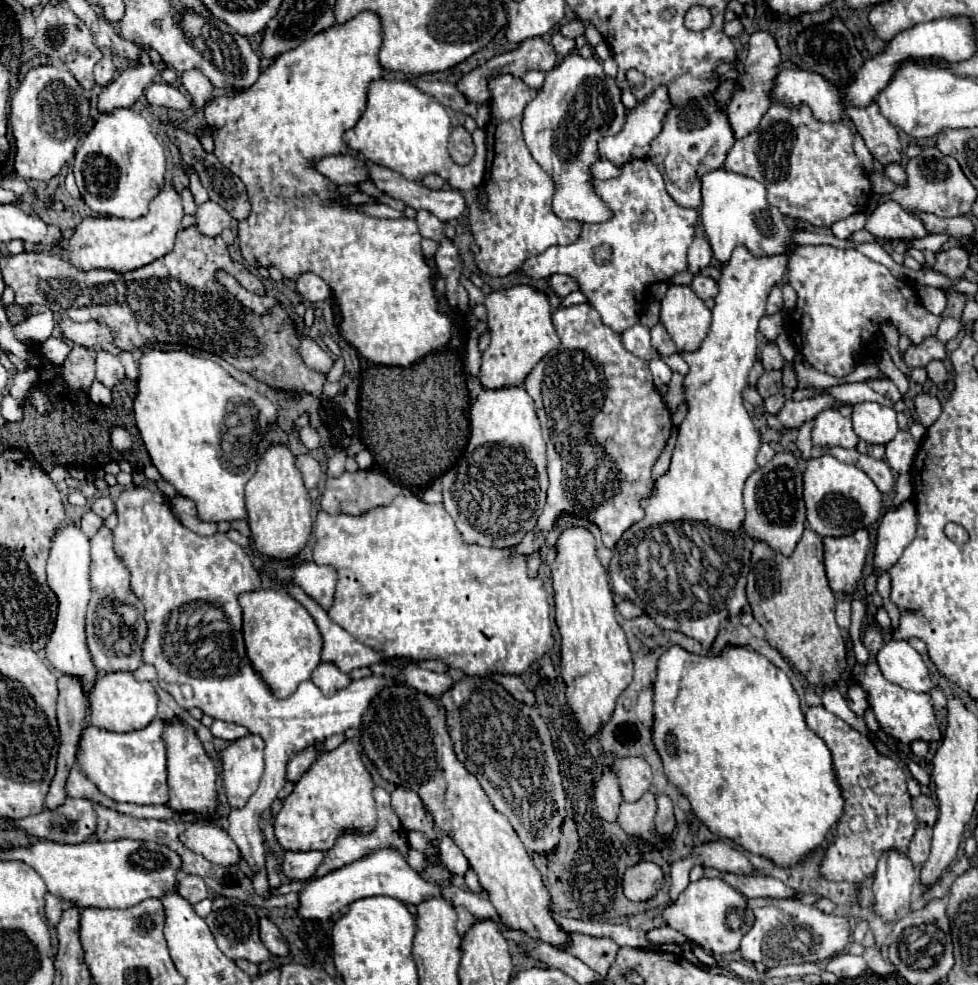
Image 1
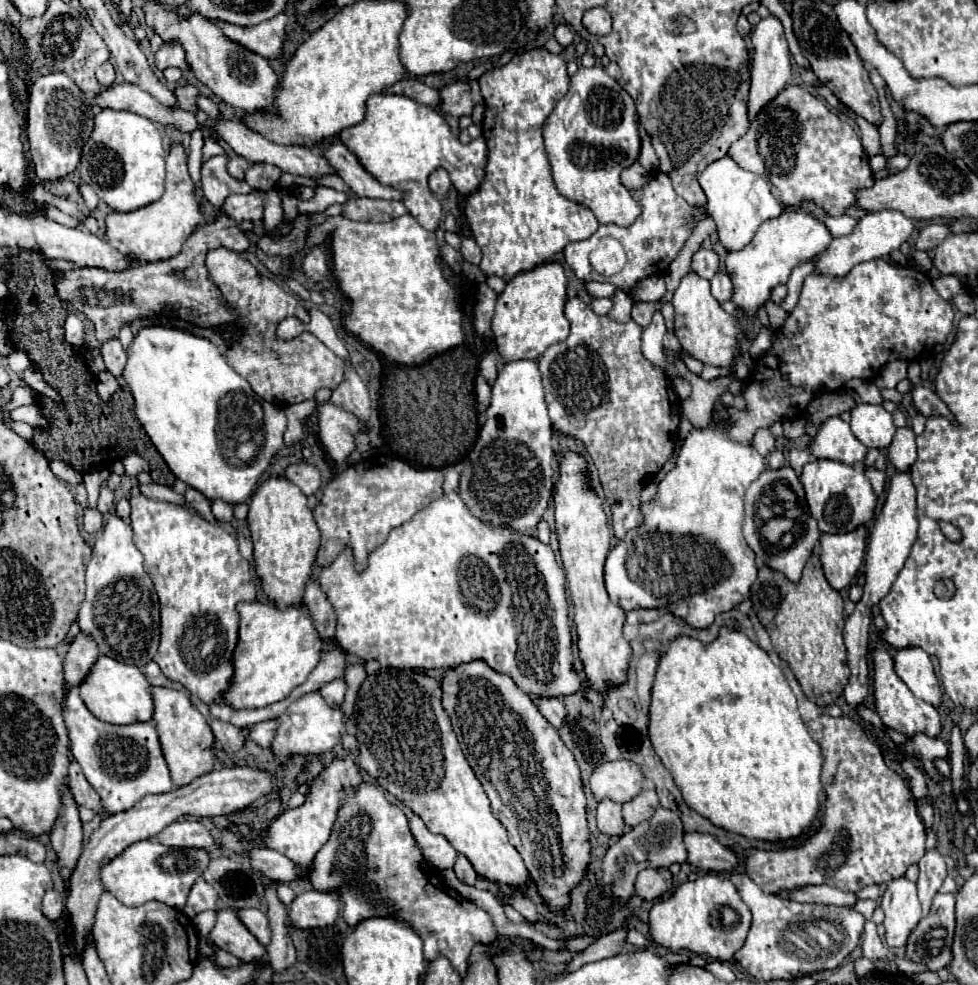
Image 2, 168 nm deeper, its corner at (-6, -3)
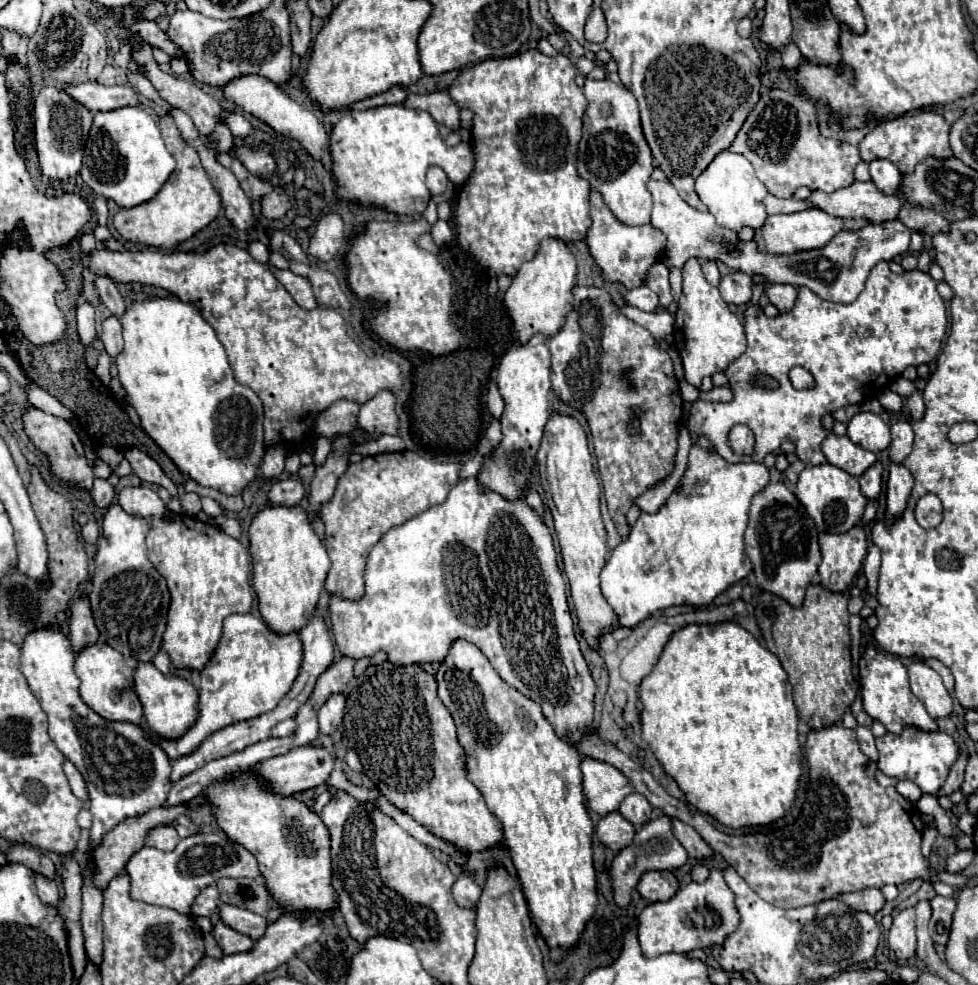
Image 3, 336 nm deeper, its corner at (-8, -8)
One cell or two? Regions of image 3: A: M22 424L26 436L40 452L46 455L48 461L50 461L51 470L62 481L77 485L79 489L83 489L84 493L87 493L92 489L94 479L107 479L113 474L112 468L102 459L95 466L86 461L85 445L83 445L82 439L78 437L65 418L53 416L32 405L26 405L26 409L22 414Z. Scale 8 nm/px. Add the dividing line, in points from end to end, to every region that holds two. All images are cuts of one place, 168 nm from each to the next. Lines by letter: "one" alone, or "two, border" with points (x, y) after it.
A: one

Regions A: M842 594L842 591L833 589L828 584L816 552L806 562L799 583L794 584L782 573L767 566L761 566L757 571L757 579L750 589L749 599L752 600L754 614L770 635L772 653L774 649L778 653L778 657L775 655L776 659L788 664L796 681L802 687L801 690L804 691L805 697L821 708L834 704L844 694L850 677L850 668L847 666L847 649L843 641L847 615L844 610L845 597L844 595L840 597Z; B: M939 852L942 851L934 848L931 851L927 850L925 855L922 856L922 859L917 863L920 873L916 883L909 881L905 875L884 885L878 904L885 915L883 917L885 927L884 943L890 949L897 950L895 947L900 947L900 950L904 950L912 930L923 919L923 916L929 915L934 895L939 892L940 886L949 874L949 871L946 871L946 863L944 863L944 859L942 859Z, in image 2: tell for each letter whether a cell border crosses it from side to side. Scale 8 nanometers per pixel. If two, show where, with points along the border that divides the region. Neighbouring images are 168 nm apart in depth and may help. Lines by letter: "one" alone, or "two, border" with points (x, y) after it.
A: one
B: two, border (916, 883), (917, 898), (923, 915)

